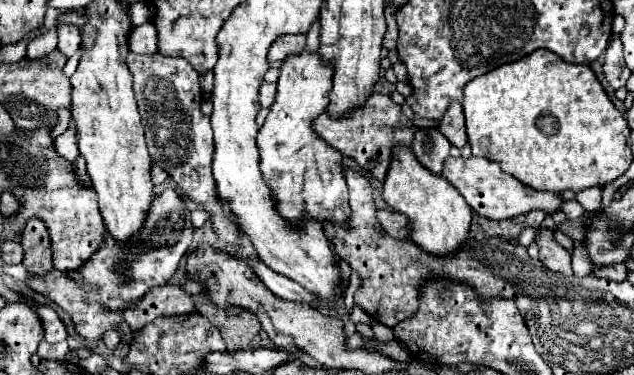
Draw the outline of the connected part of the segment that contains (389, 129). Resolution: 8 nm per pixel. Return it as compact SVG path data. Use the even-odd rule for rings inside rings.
M371 95L363 109L347 115L345 119L331 119L329 115L321 113L313 119L313 131L329 143L333 149L337 149L341 155L355 159L363 169L367 169L375 179L383 181L385 173L389 169L391 157L395 153L395 145L411 145L415 125L401 113L401 105L393 103L389 95Z

